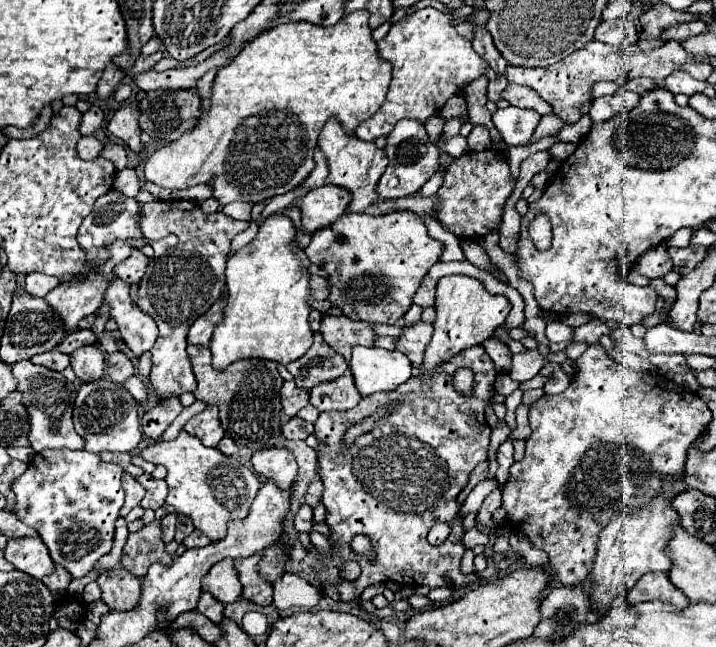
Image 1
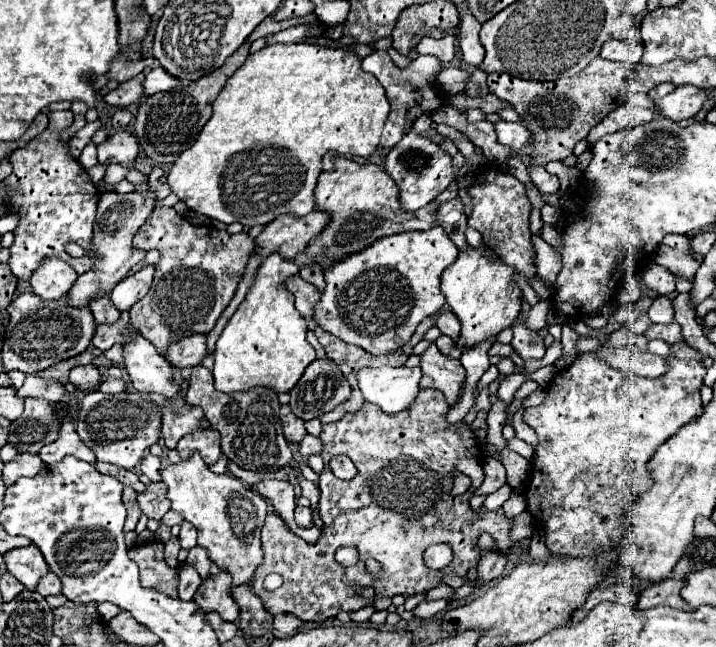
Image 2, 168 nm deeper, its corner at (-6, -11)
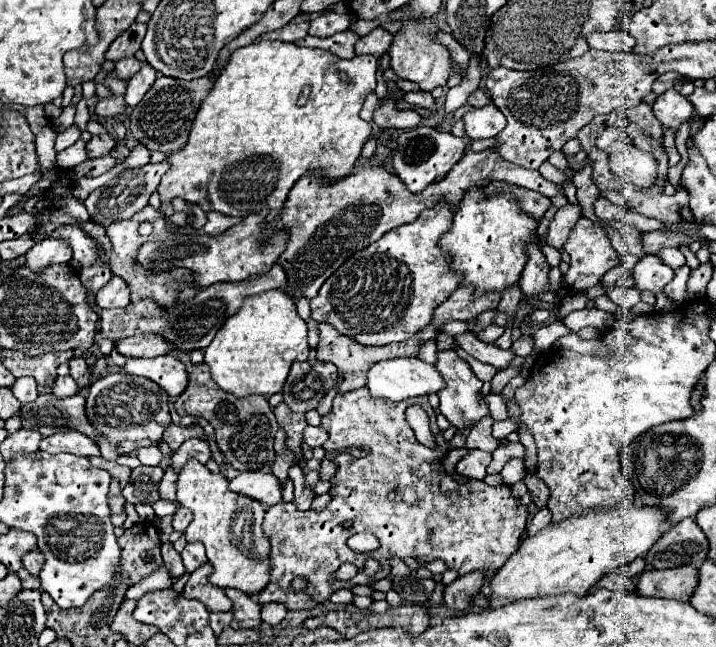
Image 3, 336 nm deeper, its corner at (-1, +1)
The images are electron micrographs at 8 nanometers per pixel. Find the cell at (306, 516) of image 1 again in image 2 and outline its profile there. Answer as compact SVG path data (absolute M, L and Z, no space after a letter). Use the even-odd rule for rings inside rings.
M296 506L296 524L302 526L302 528L310 528L314 522L312 522L312 510L310 508L302 508L302 506Z

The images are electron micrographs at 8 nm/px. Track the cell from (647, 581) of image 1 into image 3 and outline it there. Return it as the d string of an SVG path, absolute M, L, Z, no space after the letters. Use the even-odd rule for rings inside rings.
M693 564L667 570L649 570L639 576L637 594L689 602L697 588L697 582L697 566Z

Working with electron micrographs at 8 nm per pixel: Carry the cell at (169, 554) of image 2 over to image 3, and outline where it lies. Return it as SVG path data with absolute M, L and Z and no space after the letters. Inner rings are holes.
M165 542L161 546L161 556L163 556L163 564L165 564L165 568L167 568L167 572L169 572L169 576L173 580L177 580L177 578L181 578L185 574L181 556L175 552L175 548L173 548L171 542Z

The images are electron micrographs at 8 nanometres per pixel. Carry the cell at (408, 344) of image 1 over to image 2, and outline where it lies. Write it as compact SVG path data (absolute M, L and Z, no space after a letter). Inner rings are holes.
M432 342L420 354L420 368L422 368L420 388L438 388L444 392L446 400L454 404L458 398L458 390L462 388L462 382L466 378L466 370L460 364L460 360L444 356Z

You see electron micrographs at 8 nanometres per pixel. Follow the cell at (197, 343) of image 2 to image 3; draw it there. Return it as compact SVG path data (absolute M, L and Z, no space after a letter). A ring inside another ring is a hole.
M129 336L117 340L115 350L125 358L155 358L161 354L169 354L173 348L169 348L165 340L157 340L157 336Z

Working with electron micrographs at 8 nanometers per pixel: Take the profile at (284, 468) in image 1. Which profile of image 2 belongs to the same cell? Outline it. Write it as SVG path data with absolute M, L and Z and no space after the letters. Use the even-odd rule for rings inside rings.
M274 478L264 480L264 482L256 484L254 490L274 504L274 508L280 512L280 516L284 518L284 522L288 524L288 528L292 532L298 530L298 526L294 524L294 508L296 508L294 486L288 480L274 480Z

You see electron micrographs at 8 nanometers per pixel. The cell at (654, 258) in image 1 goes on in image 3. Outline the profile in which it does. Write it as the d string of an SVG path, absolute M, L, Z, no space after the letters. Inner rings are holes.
M643 256L635 268L633 268L633 282L639 292L649 290L657 296L655 310L669 310L667 296L663 294L663 288L673 280L675 272L663 264L659 256Z

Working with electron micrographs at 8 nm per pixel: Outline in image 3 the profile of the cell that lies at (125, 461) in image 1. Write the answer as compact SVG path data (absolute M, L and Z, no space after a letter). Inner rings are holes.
M93 456L93 458L89 458L89 460L91 460L93 466L97 466L97 468L101 468L101 470L109 472L111 478L117 478L121 488L125 488L125 484L129 482L129 472L131 472L131 468L121 466L121 464L117 464L117 462L107 462L107 460L103 460L101 456Z

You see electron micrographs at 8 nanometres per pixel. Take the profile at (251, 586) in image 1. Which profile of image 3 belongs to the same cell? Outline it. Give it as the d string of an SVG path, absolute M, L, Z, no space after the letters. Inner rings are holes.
M233 588L225 590L225 594L233 602L233 622L231 622L231 628L233 630L239 630L239 628L259 628L259 624L261 624L261 606L251 596L245 596L243 592L237 592Z

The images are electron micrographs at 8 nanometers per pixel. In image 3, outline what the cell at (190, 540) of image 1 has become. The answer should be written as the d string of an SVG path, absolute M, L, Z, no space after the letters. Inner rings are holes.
M191 542L185 546L185 550L181 552L183 564L185 564L185 572L195 572L199 566L203 566L207 562L205 556L205 546L201 542Z

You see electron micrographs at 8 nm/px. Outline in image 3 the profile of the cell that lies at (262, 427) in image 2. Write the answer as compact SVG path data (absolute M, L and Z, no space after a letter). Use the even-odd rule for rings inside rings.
M187 364L189 372L189 386L187 390L175 400L175 412L179 416L199 416L207 420L215 428L217 446L223 452L225 460L239 472L271 472L271 464L275 460L273 438L277 432L277 420L271 412L267 398L263 396L245 396L233 398L229 392L221 390L211 374L207 364Z

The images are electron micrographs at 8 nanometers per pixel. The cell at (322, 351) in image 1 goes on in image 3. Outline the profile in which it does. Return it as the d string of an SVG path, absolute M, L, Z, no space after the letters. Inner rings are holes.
M295 362L283 386L283 400L293 412L309 412L337 384L337 368L333 364Z

